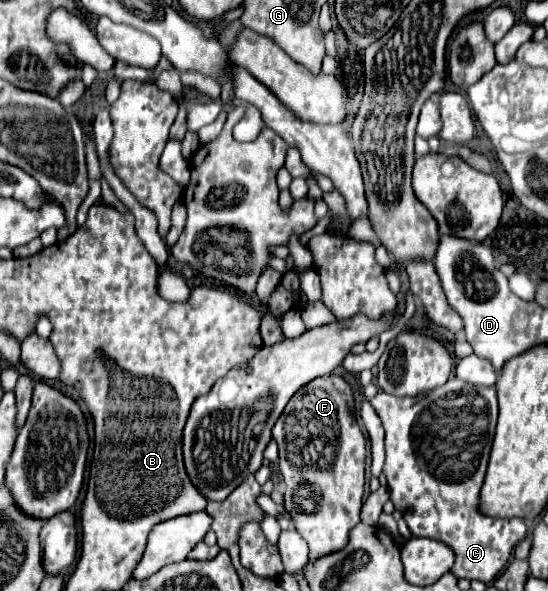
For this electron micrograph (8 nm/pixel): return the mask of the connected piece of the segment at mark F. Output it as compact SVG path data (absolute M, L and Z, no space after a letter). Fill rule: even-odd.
M331 374L301 388L273 426L273 438L279 444L277 464L285 478L283 508L293 528L309 544L309 562L343 550L349 532L359 524L365 472L365 438L355 420L349 384ZM289 436L297 436L297 460L293 464L285 460Z

